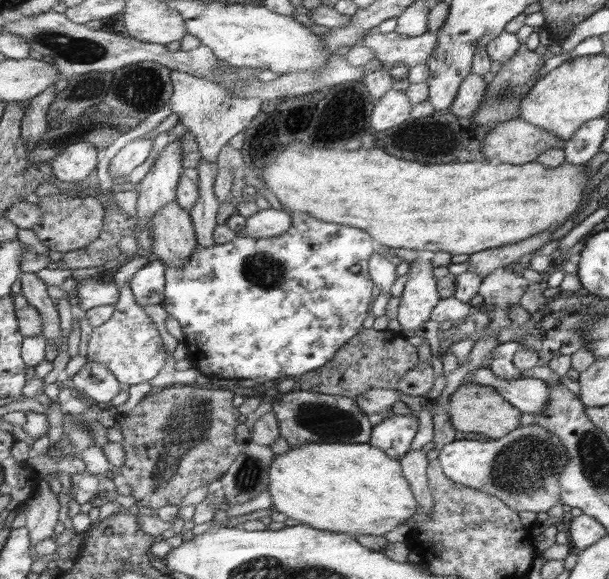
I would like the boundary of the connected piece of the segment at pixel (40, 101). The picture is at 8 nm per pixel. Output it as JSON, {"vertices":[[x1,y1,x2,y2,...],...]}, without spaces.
{"vertices":[[55,85,49,86,49,89,29,101,31,104,26,109,26,116,21,126,21,139,28,149,39,144,47,130,46,115,56,96,55,88]]}

